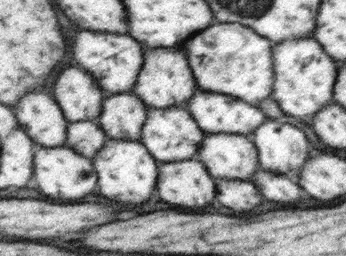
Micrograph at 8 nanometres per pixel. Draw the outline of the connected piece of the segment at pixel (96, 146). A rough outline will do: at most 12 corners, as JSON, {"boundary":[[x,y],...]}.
{"boundary":[[97,122],[68,123],[65,146],[89,159],[107,143]]}

